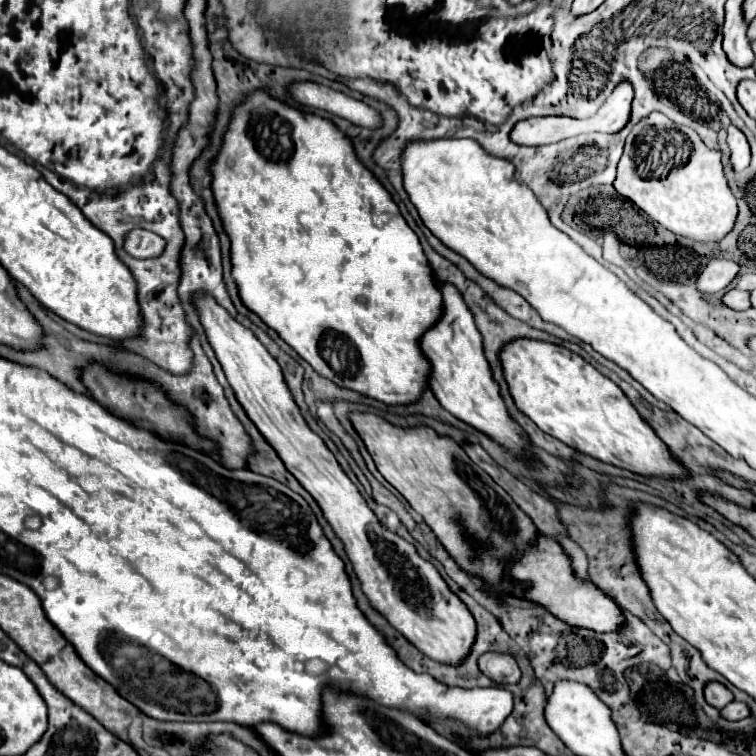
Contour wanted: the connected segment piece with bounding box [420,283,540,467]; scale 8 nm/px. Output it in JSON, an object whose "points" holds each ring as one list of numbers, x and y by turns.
{"points":[[442,285,442,297,444,297,444,315,434,329,428,329,422,337,422,351,426,353,432,375,430,375,430,387,434,397,440,401,440,405,450,411,456,419,464,421,466,425,478,429,492,441,496,441,500,447,504,447,514,459,528,467,538,465,538,457,530,451,530,437,528,433,512,419,502,395,500,385,494,381,490,365,486,361,484,349,482,349,482,335,478,333,478,327,474,325,474,319,470,317,470,311,466,309,466,303,462,301,462,295,452,289,452,285]]}

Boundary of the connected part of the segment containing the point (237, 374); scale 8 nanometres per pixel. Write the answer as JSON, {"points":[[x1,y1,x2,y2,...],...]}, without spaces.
{"points":[[198,295,196,301,208,341,224,367,236,399,244,407,250,421,266,437,286,469,298,483,318,501,324,517,342,539,354,573,362,583,362,591,394,629,398,629,420,653,444,663,460,665,476,643,476,621,468,607,450,591,430,561,424,561,416,547,396,533,388,531,370,511,356,485,348,479,332,451,304,421,294,397,284,381,280,365,272,359,256,335,232,319,212,297]]}

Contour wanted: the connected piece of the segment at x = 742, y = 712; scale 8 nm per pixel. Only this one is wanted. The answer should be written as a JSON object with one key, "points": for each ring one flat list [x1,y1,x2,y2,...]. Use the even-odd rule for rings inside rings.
{"points":[[732,701,728,703,724,709,720,709,720,715,728,721,740,721,740,719,746,719,750,715,750,709,744,705,744,703,738,703,738,701]]}

